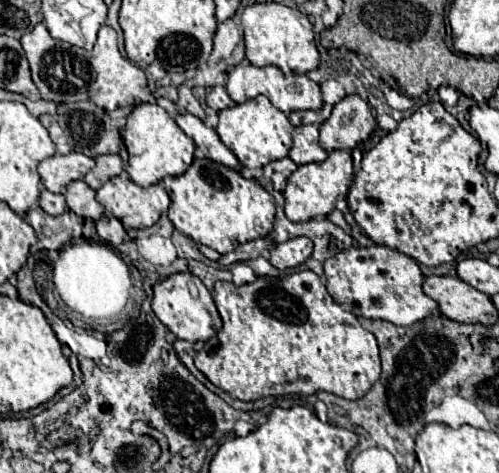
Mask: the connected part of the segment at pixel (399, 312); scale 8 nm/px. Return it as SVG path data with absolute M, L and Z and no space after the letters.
M372 244L368 248L340 250L324 262L324 276L328 294L334 302L356 316L378 318L396 326L410 326L436 310L434 300L422 292L424 274L420 272L416 260L386 246Z

